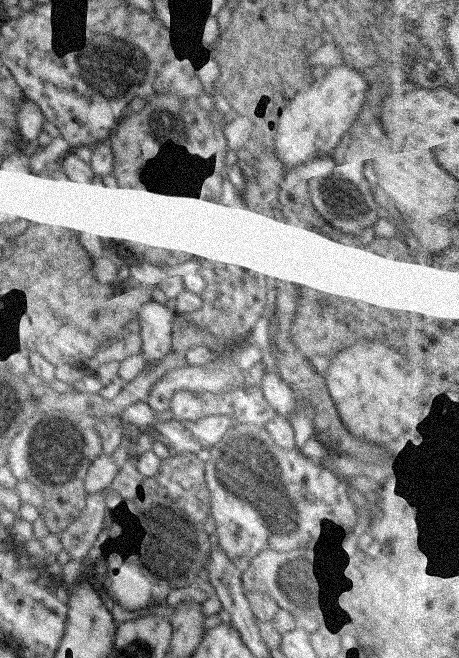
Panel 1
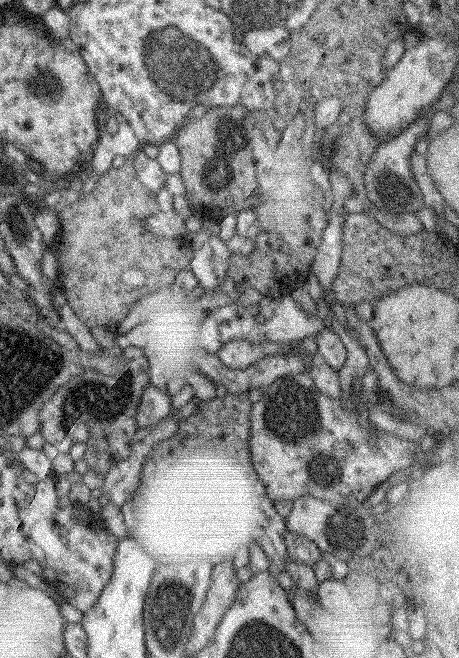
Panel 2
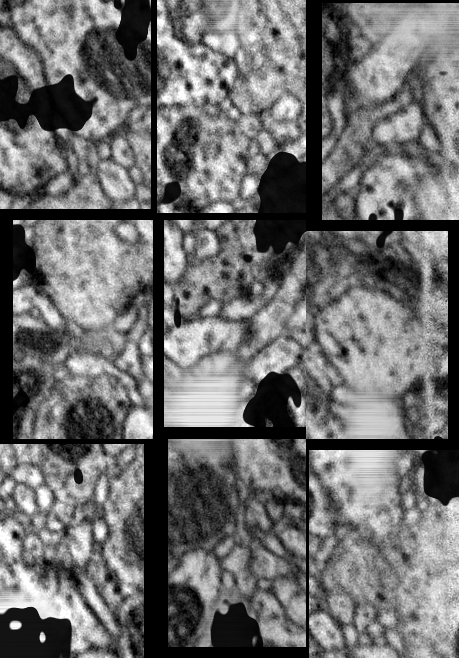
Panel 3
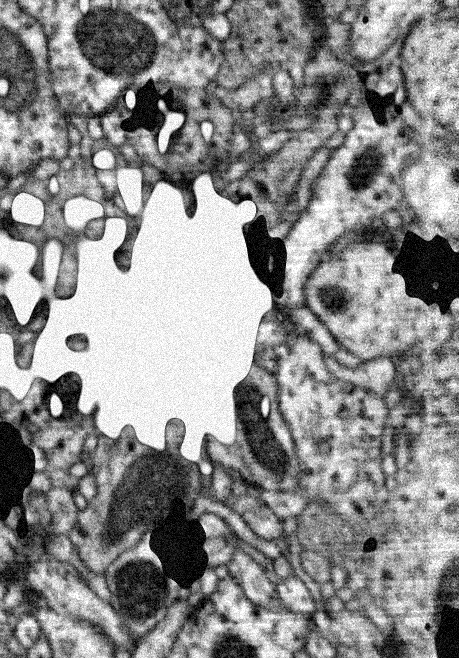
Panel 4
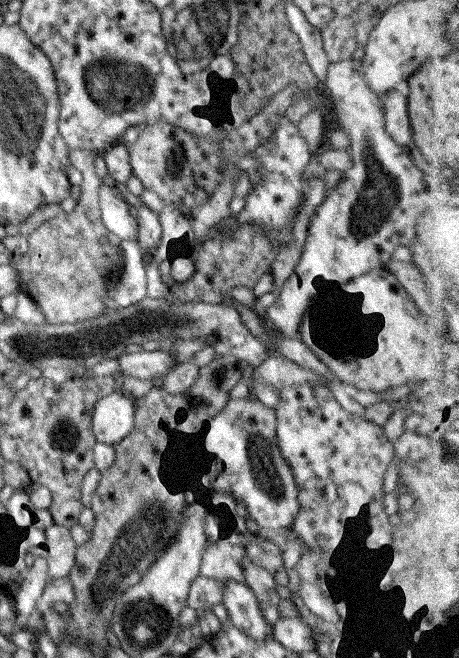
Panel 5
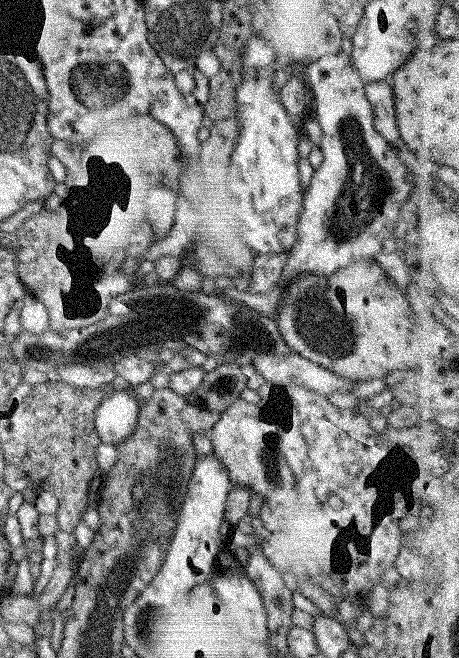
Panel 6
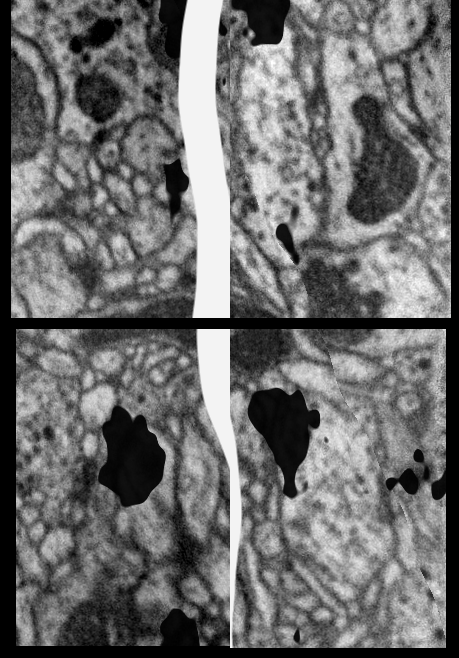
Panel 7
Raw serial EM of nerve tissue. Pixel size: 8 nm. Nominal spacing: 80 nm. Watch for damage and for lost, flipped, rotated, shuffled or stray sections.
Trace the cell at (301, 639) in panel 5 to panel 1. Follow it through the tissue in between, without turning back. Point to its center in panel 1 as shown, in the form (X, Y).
(296, 646)

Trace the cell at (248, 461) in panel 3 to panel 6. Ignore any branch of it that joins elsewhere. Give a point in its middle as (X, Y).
(246, 440)

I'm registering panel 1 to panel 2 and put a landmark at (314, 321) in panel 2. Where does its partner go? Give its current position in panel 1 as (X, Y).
(258, 374)

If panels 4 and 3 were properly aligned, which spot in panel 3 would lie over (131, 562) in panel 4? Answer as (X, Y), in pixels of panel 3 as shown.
(139, 599)

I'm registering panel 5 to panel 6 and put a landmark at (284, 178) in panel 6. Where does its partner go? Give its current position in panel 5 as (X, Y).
(295, 184)

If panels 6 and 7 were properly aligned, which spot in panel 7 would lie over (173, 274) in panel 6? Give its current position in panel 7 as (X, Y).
(176, 280)

